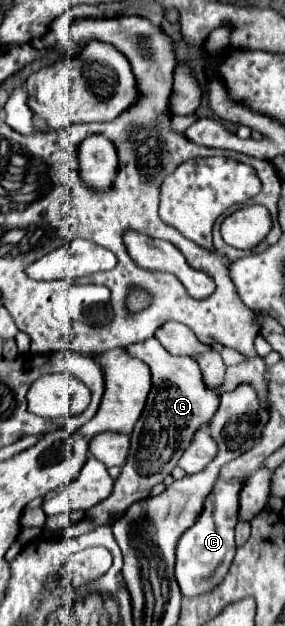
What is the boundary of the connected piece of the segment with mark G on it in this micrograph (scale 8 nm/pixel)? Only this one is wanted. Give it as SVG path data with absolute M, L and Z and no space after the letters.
M147 338L137 344L125 346L129 356L137 356L151 368L153 388L149 392L145 410L141 418L135 424L135 430L131 432L131 448L127 462L115 480L113 494L99 502L95 508L85 512L85 520L79 524L79 534L85 532L85 522L91 524L111 524L117 520L133 502L143 500L149 496L151 488L159 482L163 482L165 476L171 474L175 468L179 456L183 454L183 448L187 448L187 442L191 442L191 436L197 428L207 424L211 416L215 414L215 408L219 406L217 390L209 390L203 384L199 364L191 360L189 356L173 356L169 354L157 338Z

